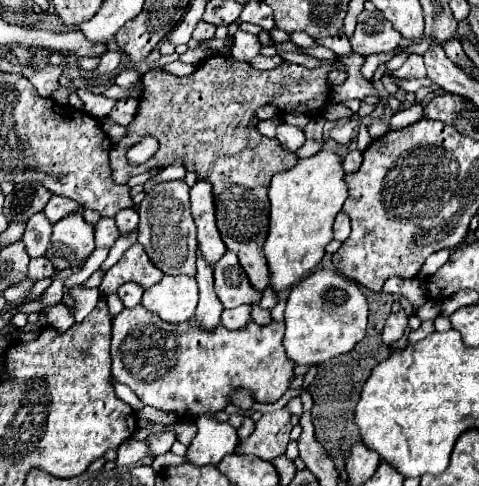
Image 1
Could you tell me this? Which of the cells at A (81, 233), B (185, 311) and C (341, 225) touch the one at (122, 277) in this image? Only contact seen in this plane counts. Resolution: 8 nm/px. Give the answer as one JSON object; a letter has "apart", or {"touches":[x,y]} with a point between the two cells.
{"A":"apart","B":{"touches":[154,283]},"C":"apart"}

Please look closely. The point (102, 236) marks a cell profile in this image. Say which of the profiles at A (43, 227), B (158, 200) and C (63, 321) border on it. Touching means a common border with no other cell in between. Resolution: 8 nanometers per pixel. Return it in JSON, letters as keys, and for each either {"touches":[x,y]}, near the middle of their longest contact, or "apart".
{"A":"apart","B":"apart","C":"apart"}

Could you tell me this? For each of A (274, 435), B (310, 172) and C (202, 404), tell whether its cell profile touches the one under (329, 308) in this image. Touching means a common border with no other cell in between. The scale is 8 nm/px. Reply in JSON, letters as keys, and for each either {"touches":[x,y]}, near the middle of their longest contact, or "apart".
{"A":"apart","B":{"touches":[305,276]},"C":{"touches":[283,346]}}

